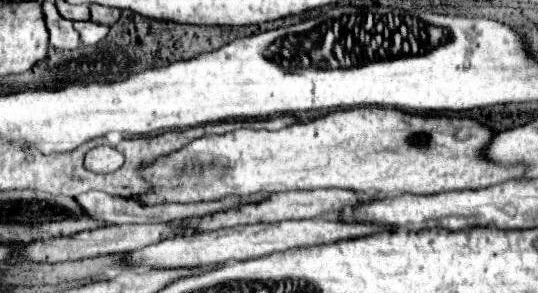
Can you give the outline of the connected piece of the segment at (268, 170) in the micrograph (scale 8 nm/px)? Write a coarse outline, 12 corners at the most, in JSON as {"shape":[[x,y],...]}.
{"shape":[[336,110],[202,136],[138,168],[140,204],[340,188],[478,190],[472,118]]}

